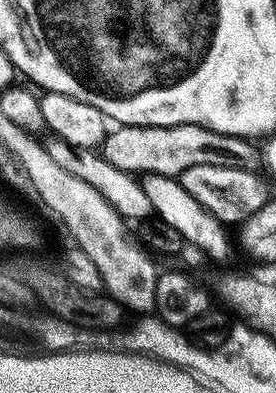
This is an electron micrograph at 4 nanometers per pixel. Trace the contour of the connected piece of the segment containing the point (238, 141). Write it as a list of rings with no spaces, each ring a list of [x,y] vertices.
[[[125,124],[108,131],[101,145],[101,154],[117,170],[147,176],[170,176],[178,178],[189,166],[229,166],[230,168],[254,169],[260,163],[260,153],[250,139],[230,136],[202,128],[196,124],[177,126],[137,126]]]

